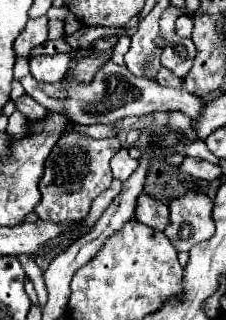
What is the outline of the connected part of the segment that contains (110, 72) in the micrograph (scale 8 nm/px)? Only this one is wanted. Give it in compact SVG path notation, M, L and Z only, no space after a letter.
M107 61L97 75L89 81L77 81L77 79L61 79L57 83L37 83L33 77L25 77L21 81L27 95L33 97L43 107L63 113L69 121L79 125L93 125L93 123L115 123L129 115L147 115L151 111L183 111L191 119L199 119L203 115L203 109L207 107L207 101L191 95L189 91L183 91L183 87L169 89L161 87L155 81L135 77L125 67L115 65L113 61Z

